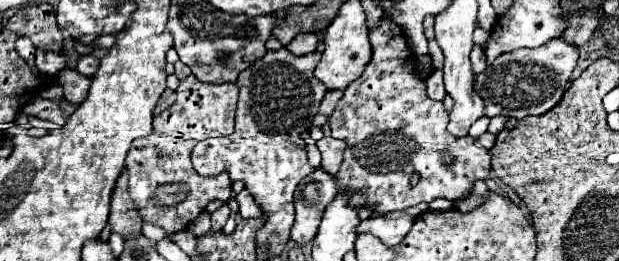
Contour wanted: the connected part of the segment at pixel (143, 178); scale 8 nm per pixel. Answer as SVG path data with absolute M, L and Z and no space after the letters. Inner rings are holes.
M194 75L180 81L176 101L154 117L152 135L134 141L126 157L126 169L130 175L128 193L142 221L162 227L172 235L186 229L212 199L228 201L232 195L228 175L198 175L190 163L190 153L198 141L230 135L234 131L236 101L238 87L234 83L208 85L198 81Z

